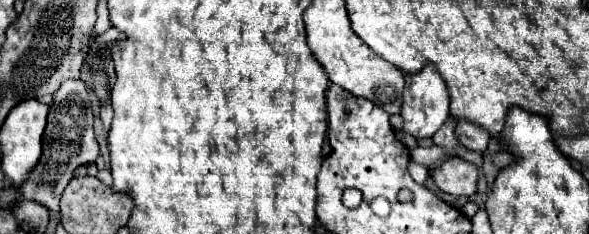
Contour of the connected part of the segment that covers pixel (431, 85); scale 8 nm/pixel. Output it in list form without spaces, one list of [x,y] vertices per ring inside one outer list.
[[[427,64],[421,72],[405,76],[401,118],[403,118],[403,132],[407,132],[415,138],[433,138],[433,134],[449,118],[449,94],[447,94],[443,78],[439,78],[439,74],[433,66]]]

